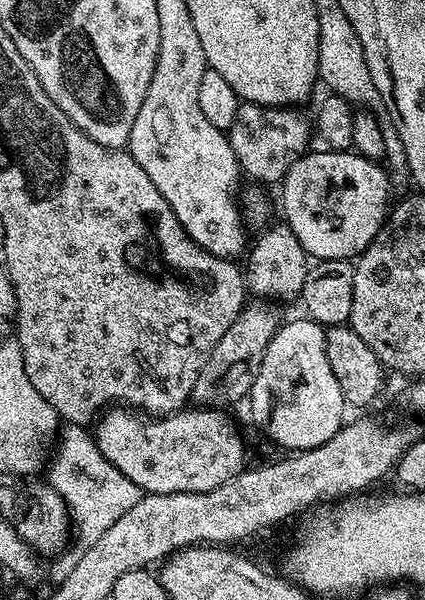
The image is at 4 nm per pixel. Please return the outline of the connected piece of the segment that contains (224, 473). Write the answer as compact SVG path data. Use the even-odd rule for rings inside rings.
M110 407L97 418L96 440L104 459L124 471L128 479L142 488L143 494L207 493L220 487L220 483L228 483L228 479L241 473L247 464L242 433L228 414L221 409L186 407L169 415L143 415L126 407Z

